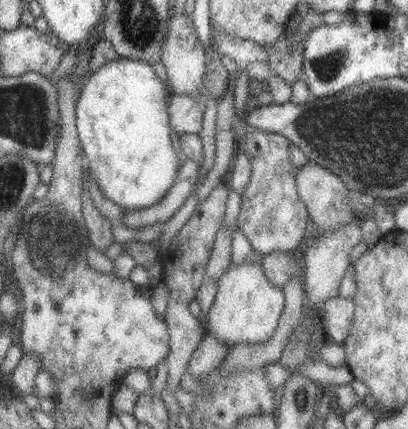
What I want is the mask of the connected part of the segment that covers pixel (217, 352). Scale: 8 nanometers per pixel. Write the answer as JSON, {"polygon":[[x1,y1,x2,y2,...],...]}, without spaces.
{"polygon":[[204,335,189,357,186,364,187,373,199,379,200,376,213,372,225,358,229,349,226,346,217,342,216,338]]}

